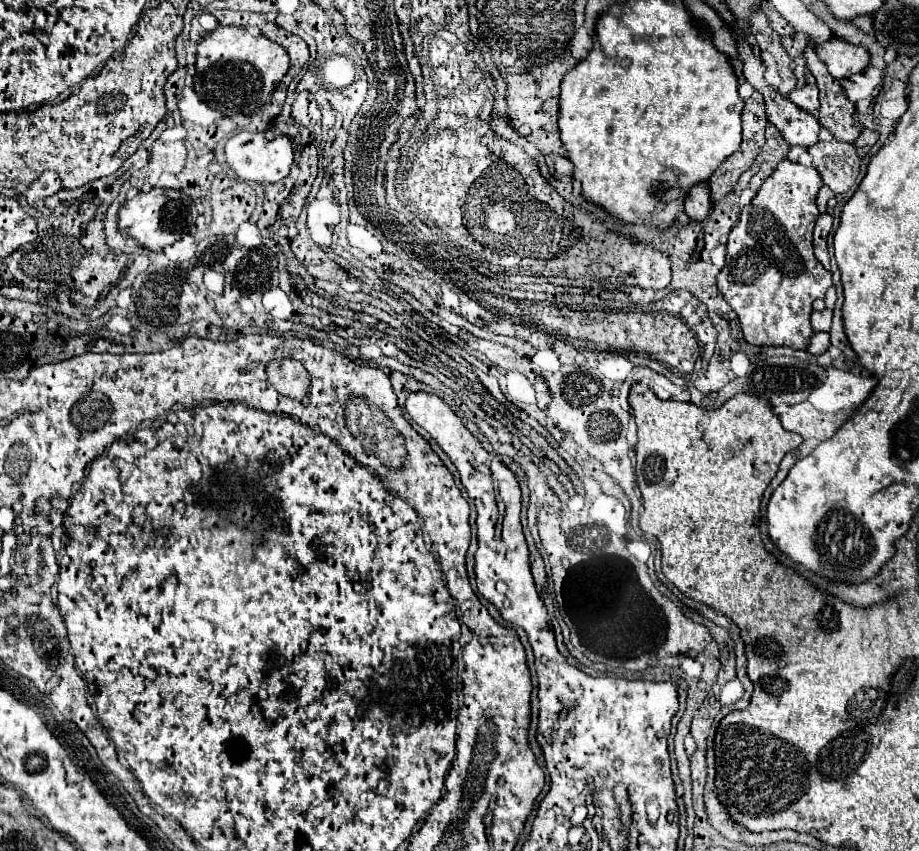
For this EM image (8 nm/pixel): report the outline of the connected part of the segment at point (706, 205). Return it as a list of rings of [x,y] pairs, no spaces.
[[[698,183],[690,189],[684,201],[686,213],[692,221],[704,221],[710,213],[710,187],[708,183]]]

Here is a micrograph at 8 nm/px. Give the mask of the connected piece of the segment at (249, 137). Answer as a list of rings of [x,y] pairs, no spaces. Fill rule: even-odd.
[[[240,131],[240,133],[232,135],[226,143],[226,163],[246,183],[250,183],[250,181],[256,181],[262,185],[276,183],[276,181],[282,181],[290,173],[290,167],[294,163],[294,145],[286,135],[266,139],[266,133]]]

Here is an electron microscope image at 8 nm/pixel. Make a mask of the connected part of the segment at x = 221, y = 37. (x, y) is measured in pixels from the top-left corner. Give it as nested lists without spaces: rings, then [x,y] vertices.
[[[218,27],[198,43],[194,91],[222,115],[254,115],[278,87],[290,67],[288,53],[264,35],[250,35],[244,27]]]

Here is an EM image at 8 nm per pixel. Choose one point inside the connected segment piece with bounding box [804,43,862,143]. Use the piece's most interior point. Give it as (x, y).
(836, 111)

